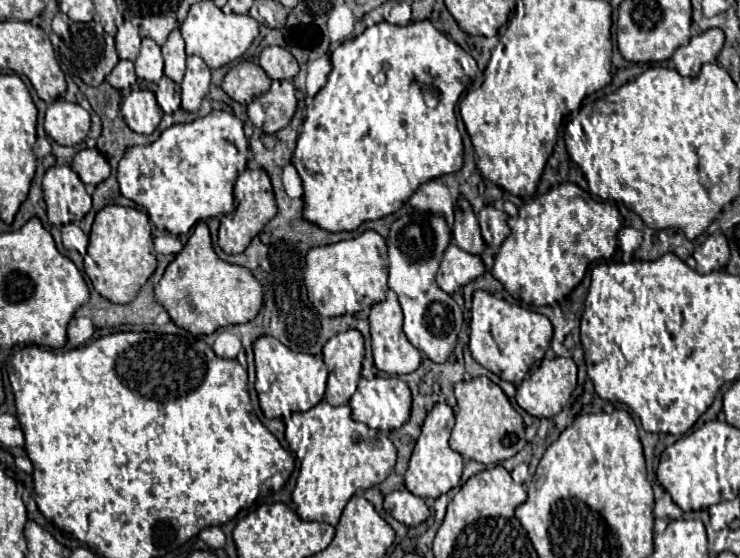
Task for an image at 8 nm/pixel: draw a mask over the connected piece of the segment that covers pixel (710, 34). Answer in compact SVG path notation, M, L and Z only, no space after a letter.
M712 28L698 36L692 36L686 46L680 46L672 56L672 62L680 76L698 76L702 64L716 62L722 46L724 32L720 28Z

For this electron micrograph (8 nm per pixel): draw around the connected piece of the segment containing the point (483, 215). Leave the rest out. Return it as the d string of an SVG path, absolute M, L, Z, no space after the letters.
M492 205L485 206L477 215L484 241L488 245L500 246L504 238L510 234L510 228L506 224L508 216Z

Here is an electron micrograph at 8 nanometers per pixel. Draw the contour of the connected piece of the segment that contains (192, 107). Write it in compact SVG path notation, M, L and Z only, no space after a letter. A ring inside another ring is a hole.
M188 56L186 76L180 84L182 88L182 108L188 112L198 112L202 98L208 94L210 68L200 56Z

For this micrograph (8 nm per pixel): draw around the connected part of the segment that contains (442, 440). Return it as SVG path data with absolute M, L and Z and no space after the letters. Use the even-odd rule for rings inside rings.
M438 402L430 414L426 416L424 424L422 424L422 434L416 440L408 470L404 474L404 484L406 488L422 498L438 498L440 494L446 494L450 488L458 486L460 476L462 476L462 466L464 460L458 452L454 452L448 446L450 440L450 430L454 428L454 412L446 402Z

